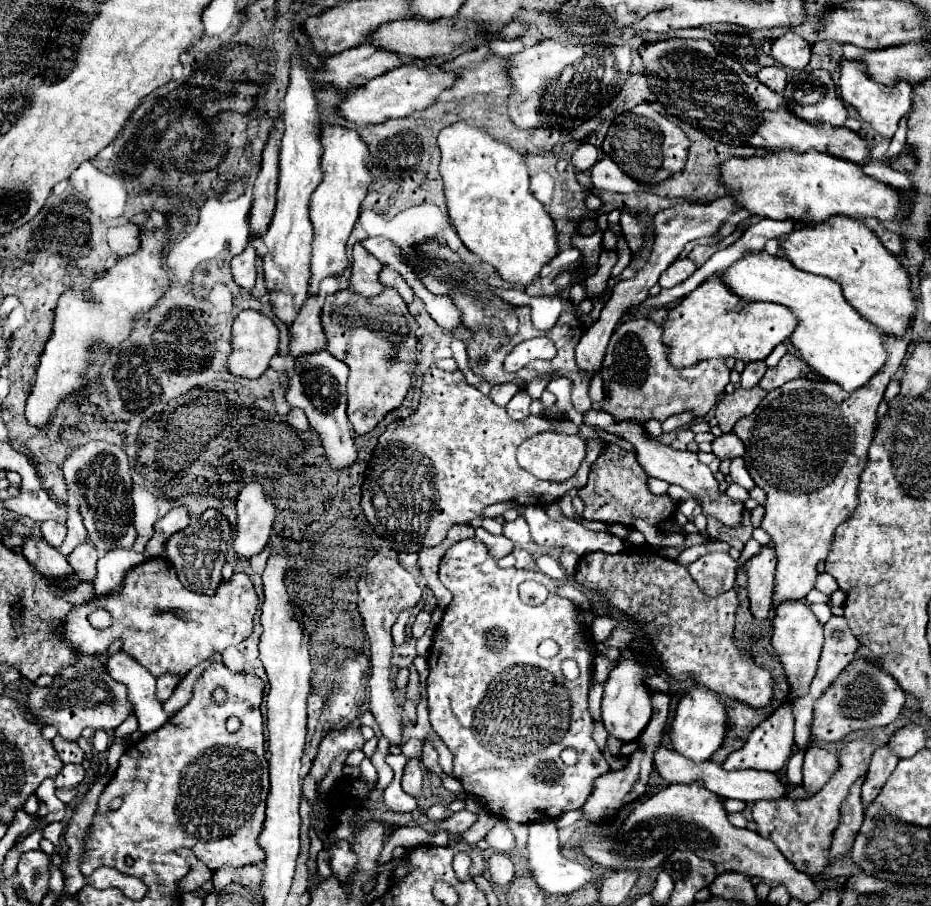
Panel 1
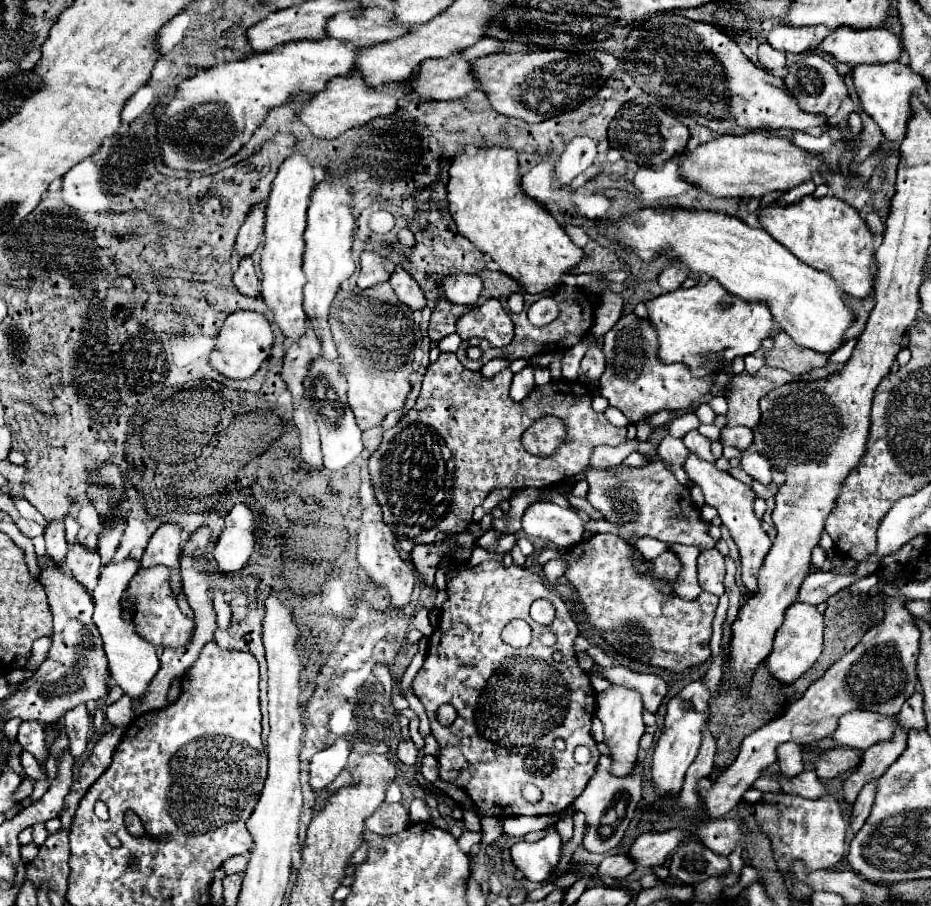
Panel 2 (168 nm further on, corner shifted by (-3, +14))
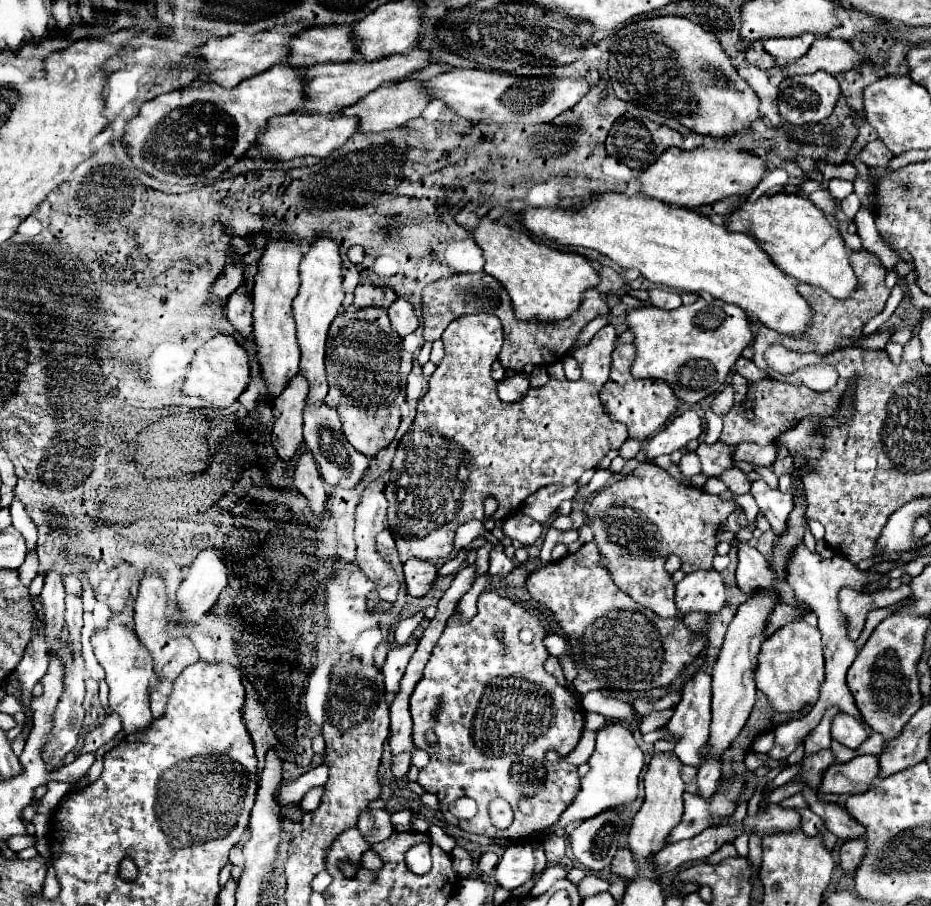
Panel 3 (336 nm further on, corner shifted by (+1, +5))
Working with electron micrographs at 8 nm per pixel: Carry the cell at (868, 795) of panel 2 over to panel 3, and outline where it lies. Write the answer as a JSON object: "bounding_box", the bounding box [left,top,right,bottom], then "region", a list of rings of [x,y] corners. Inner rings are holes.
{"bounding_box":[840,839,866,877],"region":[[[856,839],[856,841],[844,843],[844,845],[840,847],[840,867],[842,867],[842,871],[852,877],[854,871],[858,869],[858,865],[862,863],[864,851],[866,851],[864,839],[860,839],[860,841]]]}

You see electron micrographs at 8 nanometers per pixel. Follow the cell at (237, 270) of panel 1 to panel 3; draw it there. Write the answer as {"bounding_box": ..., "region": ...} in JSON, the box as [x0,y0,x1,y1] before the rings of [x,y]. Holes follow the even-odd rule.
{"bounding_box":[226,285,252,339],"region":[[[240,285],[240,289],[234,291],[234,295],[230,295],[230,299],[226,301],[226,317],[244,339],[250,337],[250,333],[252,333],[252,301],[246,291],[246,285]]]}

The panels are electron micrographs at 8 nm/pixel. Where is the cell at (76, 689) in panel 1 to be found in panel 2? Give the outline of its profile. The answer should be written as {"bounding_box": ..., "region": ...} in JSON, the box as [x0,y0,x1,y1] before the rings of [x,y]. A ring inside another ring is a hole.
{"bounding_box":[2,556,112,724],"region":[[[48,556],[46,564],[38,564],[38,568],[38,580],[46,590],[48,604],[54,614],[52,648],[44,664],[18,686],[14,696],[4,700],[2,714],[6,718],[38,720],[44,724],[52,724],[62,720],[68,710],[80,704],[108,698],[112,676],[108,670],[102,638],[92,622],[94,600],[90,592],[72,576],[72,572],[64,564],[54,564]]]}

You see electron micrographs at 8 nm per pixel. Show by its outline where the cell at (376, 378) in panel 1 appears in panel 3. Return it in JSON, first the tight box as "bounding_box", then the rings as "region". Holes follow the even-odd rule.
{"bounding_box":[326,309,412,457],"region":[[[362,309],[356,313],[342,313],[334,319],[326,343],[326,375],[328,375],[328,395],[326,405],[334,407],[342,421],[342,433],[346,441],[366,457],[376,457],[376,453],[388,447],[400,425],[400,405],[404,403],[406,377],[412,369],[402,363],[402,339],[392,331],[388,313],[384,309]]]}

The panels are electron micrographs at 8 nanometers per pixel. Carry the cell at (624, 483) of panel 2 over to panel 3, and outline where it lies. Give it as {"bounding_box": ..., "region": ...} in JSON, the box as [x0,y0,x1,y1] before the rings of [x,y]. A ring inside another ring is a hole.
{"bounding_box":[588,463,736,617],"region":[[[652,463],[638,465],[632,473],[628,473],[622,481],[606,487],[604,491],[596,493],[588,507],[588,521],[594,531],[594,541],[598,543],[602,565],[610,573],[612,581],[628,593],[638,605],[650,607],[660,617],[674,617],[676,605],[674,605],[674,581],[672,575],[664,569],[664,563],[668,555],[676,555],[682,561],[680,571],[692,573],[692,571],[710,571],[712,559],[716,557],[716,533],[724,529],[724,523],[728,515],[736,509],[736,503],[722,501],[718,495],[710,495],[698,487],[684,485],[676,479],[672,479],[662,467]]]}

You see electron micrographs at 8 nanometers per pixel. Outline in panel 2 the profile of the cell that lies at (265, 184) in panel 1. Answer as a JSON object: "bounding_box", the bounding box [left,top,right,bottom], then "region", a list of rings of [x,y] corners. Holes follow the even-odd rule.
{"bounding_box":[234,200,266,256],"region":[[[266,200],[262,204],[256,204],[252,206],[252,210],[248,212],[240,232],[238,232],[238,238],[236,238],[236,244],[234,244],[234,250],[238,252],[238,256],[250,256],[258,244],[260,244],[260,232],[264,228],[264,222],[266,222]]]}

